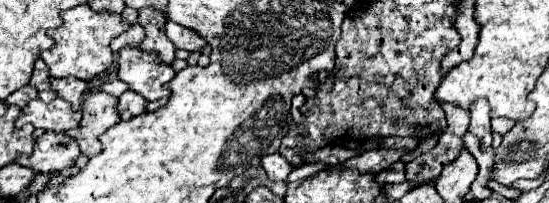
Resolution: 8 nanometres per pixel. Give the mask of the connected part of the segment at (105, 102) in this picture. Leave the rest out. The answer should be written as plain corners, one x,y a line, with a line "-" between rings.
104,92
92,94
90,100
86,100
82,112
82,122
78,124
78,128
66,132
68,136
76,138
80,150
84,156
92,158
98,152
102,152
102,144
98,140
100,134
104,134
110,126
118,124
120,118
116,114
116,98

